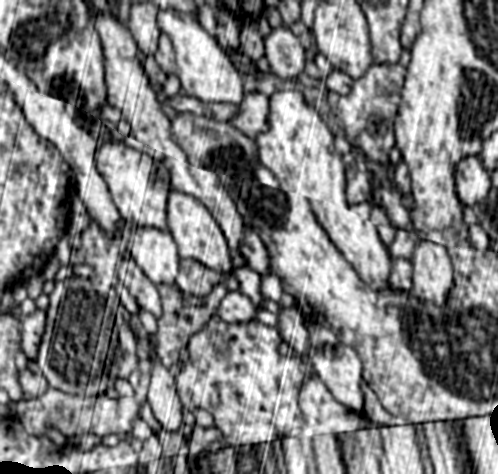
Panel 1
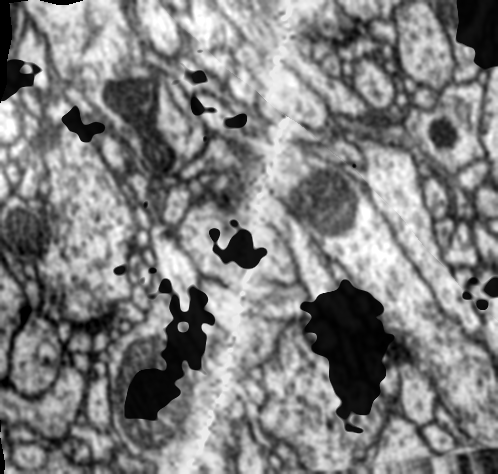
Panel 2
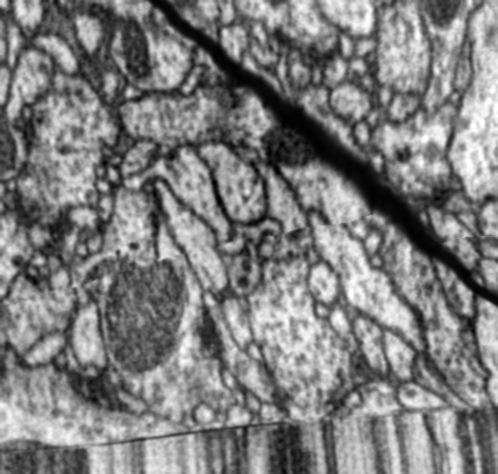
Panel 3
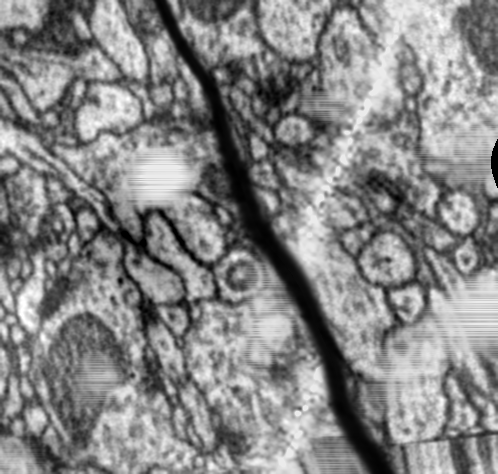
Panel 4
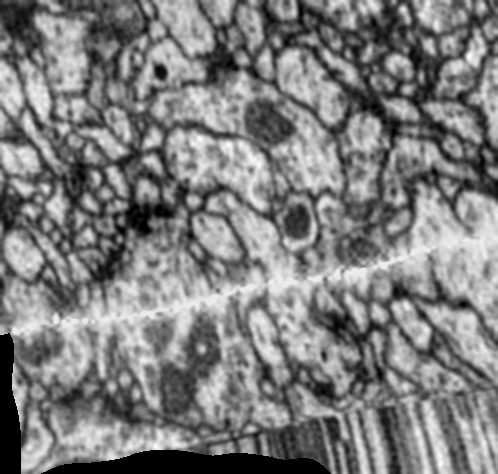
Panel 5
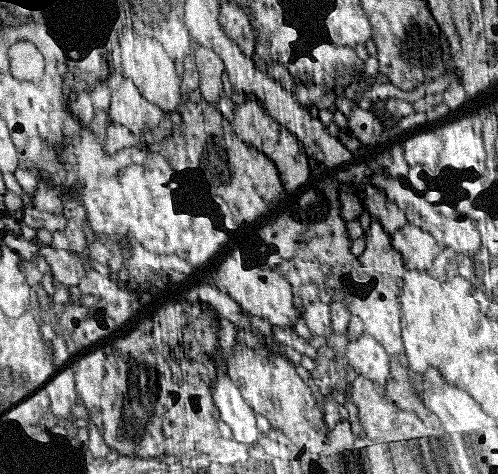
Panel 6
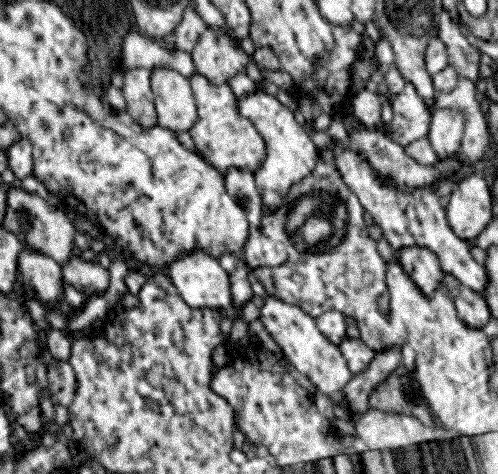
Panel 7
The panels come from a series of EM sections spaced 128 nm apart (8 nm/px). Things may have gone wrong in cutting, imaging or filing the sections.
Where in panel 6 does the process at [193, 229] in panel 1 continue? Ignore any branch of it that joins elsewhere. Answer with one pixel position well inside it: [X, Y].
[137, 198]

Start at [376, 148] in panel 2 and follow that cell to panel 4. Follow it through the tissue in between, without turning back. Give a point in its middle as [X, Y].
[336, 303]

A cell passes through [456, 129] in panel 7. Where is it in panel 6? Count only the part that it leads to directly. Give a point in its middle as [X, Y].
[424, 147]

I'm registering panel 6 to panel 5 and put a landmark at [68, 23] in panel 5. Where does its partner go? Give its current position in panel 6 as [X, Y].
[23, 59]

